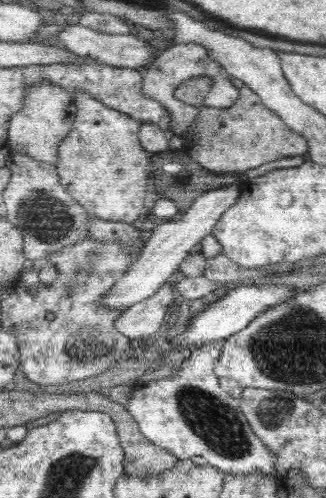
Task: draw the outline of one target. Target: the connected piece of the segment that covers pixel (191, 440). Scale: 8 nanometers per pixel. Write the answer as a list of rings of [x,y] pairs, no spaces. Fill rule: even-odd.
[[[220,339],[206,343],[196,348],[170,378],[135,387],[124,407],[150,442],[174,453],[179,461],[203,456],[222,474],[250,475],[262,471],[274,476],[277,458],[251,429],[240,410],[240,399],[222,390],[213,371],[225,342],[226,339]]]

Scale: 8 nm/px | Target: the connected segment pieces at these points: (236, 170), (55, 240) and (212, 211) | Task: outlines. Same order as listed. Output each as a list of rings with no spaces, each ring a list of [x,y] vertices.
[[[249,87],[240,89],[239,98],[231,108],[216,109],[202,106],[198,117],[183,134],[183,149],[190,159],[214,174],[240,174],[272,160],[280,160],[307,154],[308,142],[286,125],[276,112],[269,110]]]
[[[11,152],[5,166],[11,170],[10,180],[1,191],[5,217],[21,232],[23,253],[28,260],[45,260],[52,253],[86,239],[91,216],[70,196],[54,165]]]
[[[242,183],[239,186],[230,184],[216,190],[208,190],[194,200],[180,220],[158,224],[146,235],[144,246],[128,272],[100,298],[100,305],[110,309],[127,309],[156,294],[167,278],[178,270],[179,264],[191,254],[192,247],[200,244],[208,234],[212,234],[218,220],[221,220],[226,210],[242,196],[242,186]]]

